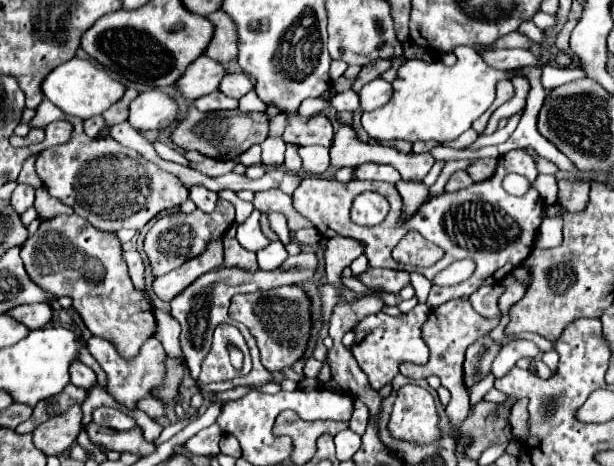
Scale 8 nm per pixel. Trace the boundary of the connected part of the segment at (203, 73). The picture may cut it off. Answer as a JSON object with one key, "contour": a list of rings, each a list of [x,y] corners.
{"contour":[[[202,55],[196,61],[192,61],[192,65],[188,65],[184,77],[180,77],[180,81],[176,81],[176,89],[182,97],[194,101],[206,93],[216,91],[224,73],[226,71],[220,63],[210,61],[208,57]]]}

